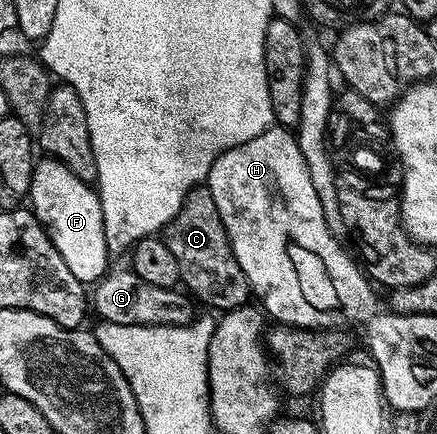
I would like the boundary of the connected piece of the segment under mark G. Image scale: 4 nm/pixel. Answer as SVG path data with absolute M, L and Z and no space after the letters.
M132 270L106 271L91 292L91 308L106 324L150 324L151 326L183 326L195 319L194 301L184 291L149 285Z

